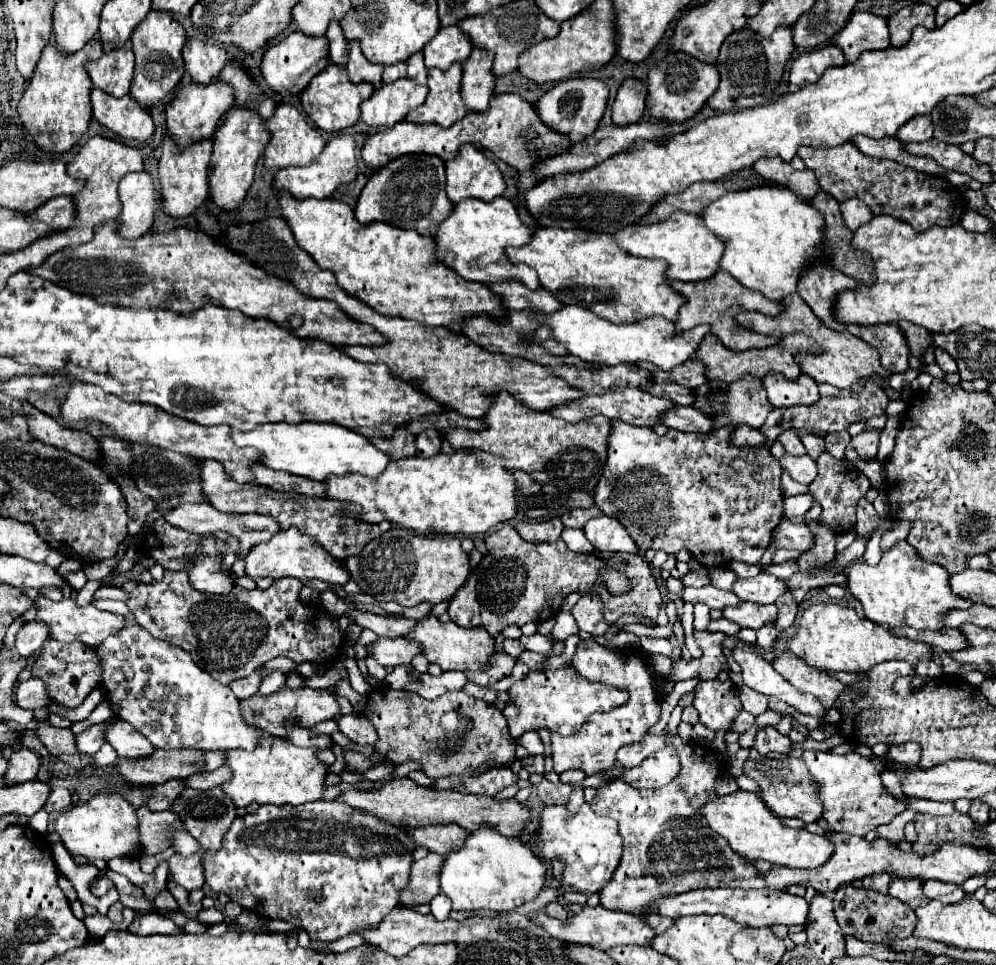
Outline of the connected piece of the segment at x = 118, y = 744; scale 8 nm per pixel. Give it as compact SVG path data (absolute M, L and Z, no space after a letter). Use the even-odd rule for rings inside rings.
M115 719L111 725L105 727L105 739L107 743L111 743L119 757L127 759L147 757L151 751L155 751L155 747L147 743L147 739L143 739L143 735L139 735L139 731L135 731L123 719Z

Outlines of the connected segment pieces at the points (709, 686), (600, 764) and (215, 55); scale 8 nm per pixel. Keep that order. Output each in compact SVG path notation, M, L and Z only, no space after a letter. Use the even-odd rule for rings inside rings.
M731 679L701 681L695 687L693 707L699 713L699 721L711 731L717 731L717 729L727 731L733 719L743 709L737 697L737 685Z
M589 639L577 645L575 655L567 665L571 665L585 679L593 679L617 689L627 689L629 701L621 707L615 707L613 711L593 715L585 727L571 737L551 733L551 759L555 763L555 771L563 773L567 769L581 769L585 775L609 773L615 765L615 751L623 745L639 741L645 729L651 729L661 717L661 701L657 699L653 673L649 671L649 655L645 651L641 653L639 645L627 645L619 649L611 645L599 645L595 639Z
M189 37L183 47L185 69L193 77L193 81L209 83L213 77L219 75L227 61L227 51L217 45L203 43L197 37Z

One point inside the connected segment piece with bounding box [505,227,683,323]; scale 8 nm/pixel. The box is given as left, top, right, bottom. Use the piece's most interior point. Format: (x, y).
(588, 268)

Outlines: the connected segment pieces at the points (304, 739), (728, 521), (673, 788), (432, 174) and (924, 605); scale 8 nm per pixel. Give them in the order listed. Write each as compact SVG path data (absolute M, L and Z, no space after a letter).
M287 723L287 739L263 735L253 751L229 751L225 763L231 769L231 779L221 785L223 793L229 795L235 807L247 807L251 803L275 803L275 805L301 805L307 801L321 799L323 779L327 765L321 767L317 759L317 747L329 747L329 739L315 737L305 727Z
M613 421L611 425L611 435L607 439L607 463L603 467L603 475L595 487L595 505L609 517L615 517L621 525L625 525L625 529L629 531L631 539L635 539L637 549L639 551L647 551L647 549L661 549L665 553L677 553L681 549L687 549L701 565L705 567L727 567L731 561L745 561L745 563L759 563L769 541L771 541L771 533L773 529L779 525L781 517L783 517L783 499L781 499L781 465L779 461L763 447L733 447L729 445L729 433L733 431L733 427L723 427L719 431L713 433L683 433L677 429L671 429L667 435L659 437L653 429L647 427L631 427L629 423L623 421Z
M681 745L681 773L673 779L673 783L659 789L637 791L627 785L623 779L611 779L609 783L597 789L597 795L591 803L597 815L613 817L619 821L619 833L623 837L623 855L621 863L615 869L615 875L599 893L601 905L613 911L623 911L631 915L649 915L655 913L655 903L663 897L675 897L693 889L705 887L741 887L741 889L761 889L765 887L763 879L757 877L757 871L737 855L729 843L709 829L707 821L699 815L699 807L711 799L715 799L713 781L719 775L715 755L703 745Z
M403 155L385 167L377 169L367 185L363 187L355 217L359 223L367 225L373 221L383 221L399 229L415 229L421 235L435 235L437 225L451 213L453 203L445 193L445 163L437 155Z
M897 541L883 553L881 561L871 567L863 557L851 561L845 567L847 587L851 595L861 601L865 617L889 625L889 627L913 627L913 629L941 629L941 617L949 609L967 609L971 601L955 595L949 587L949 573L937 563L927 563L915 555L915 547L907 541Z

